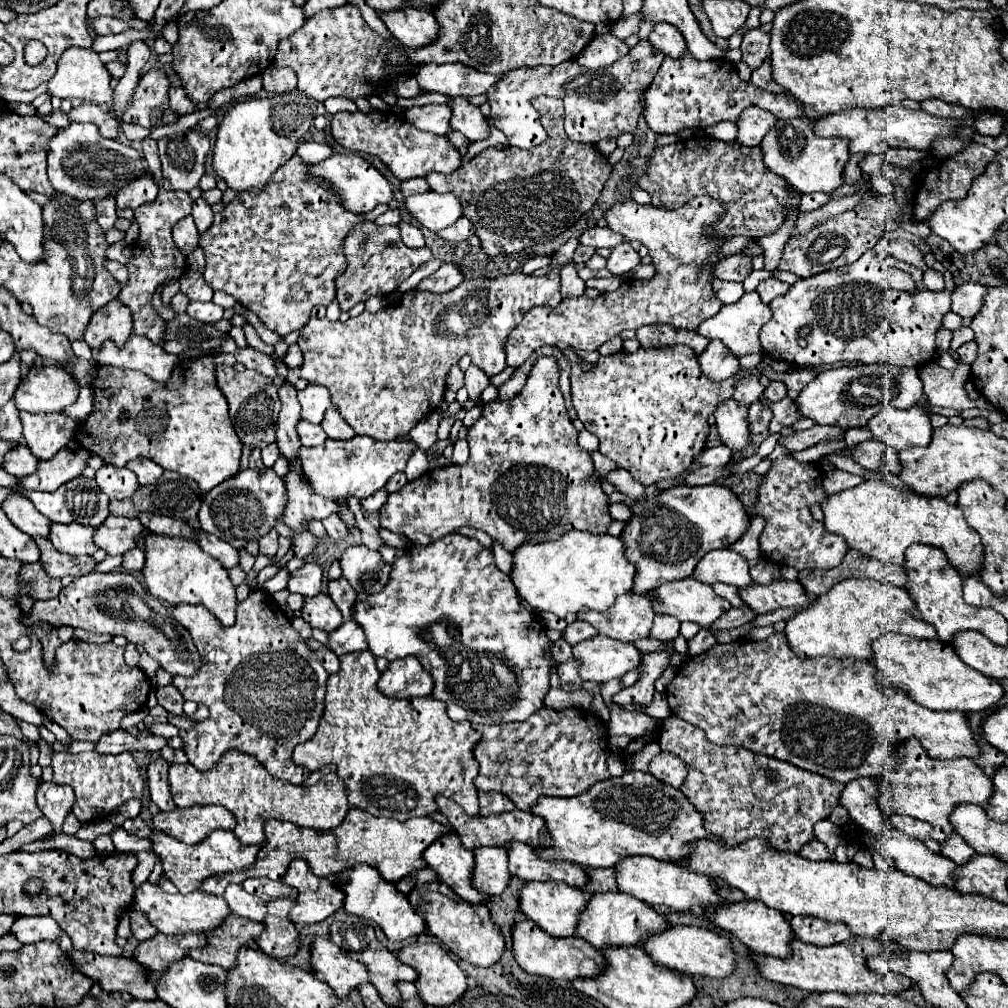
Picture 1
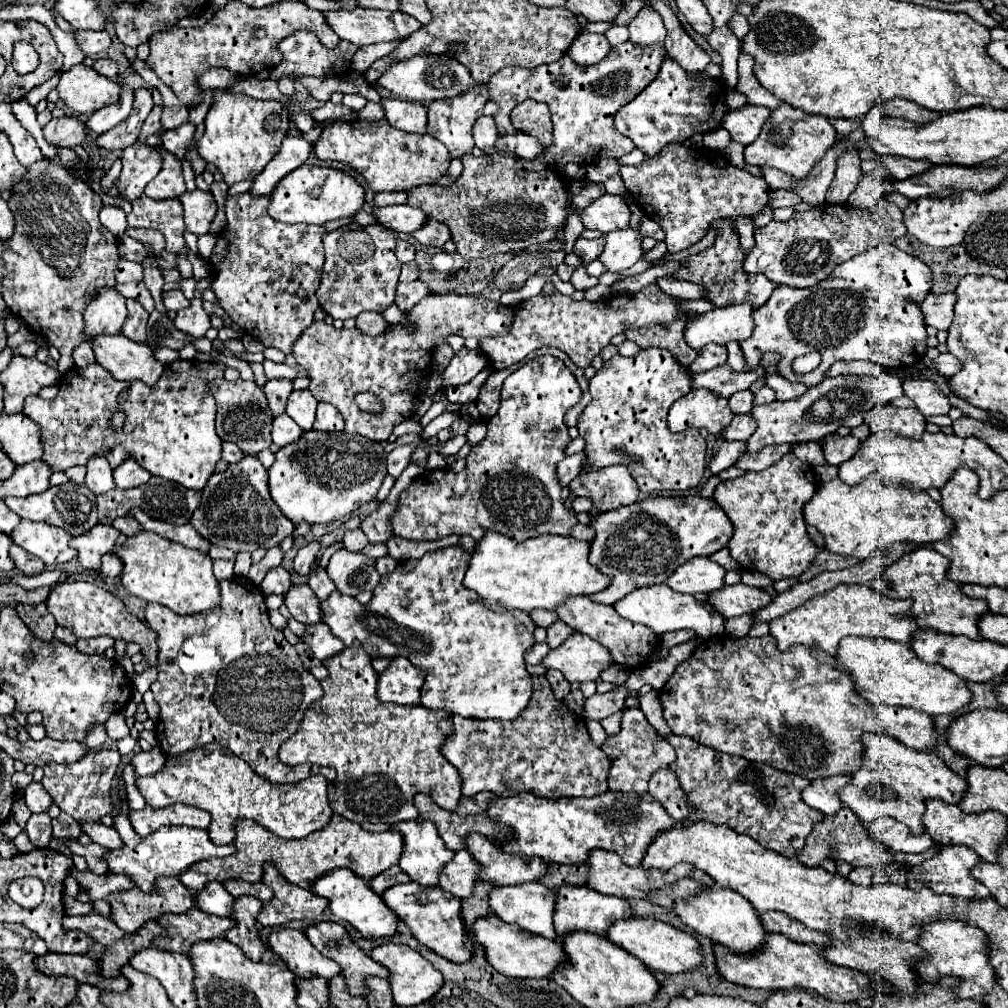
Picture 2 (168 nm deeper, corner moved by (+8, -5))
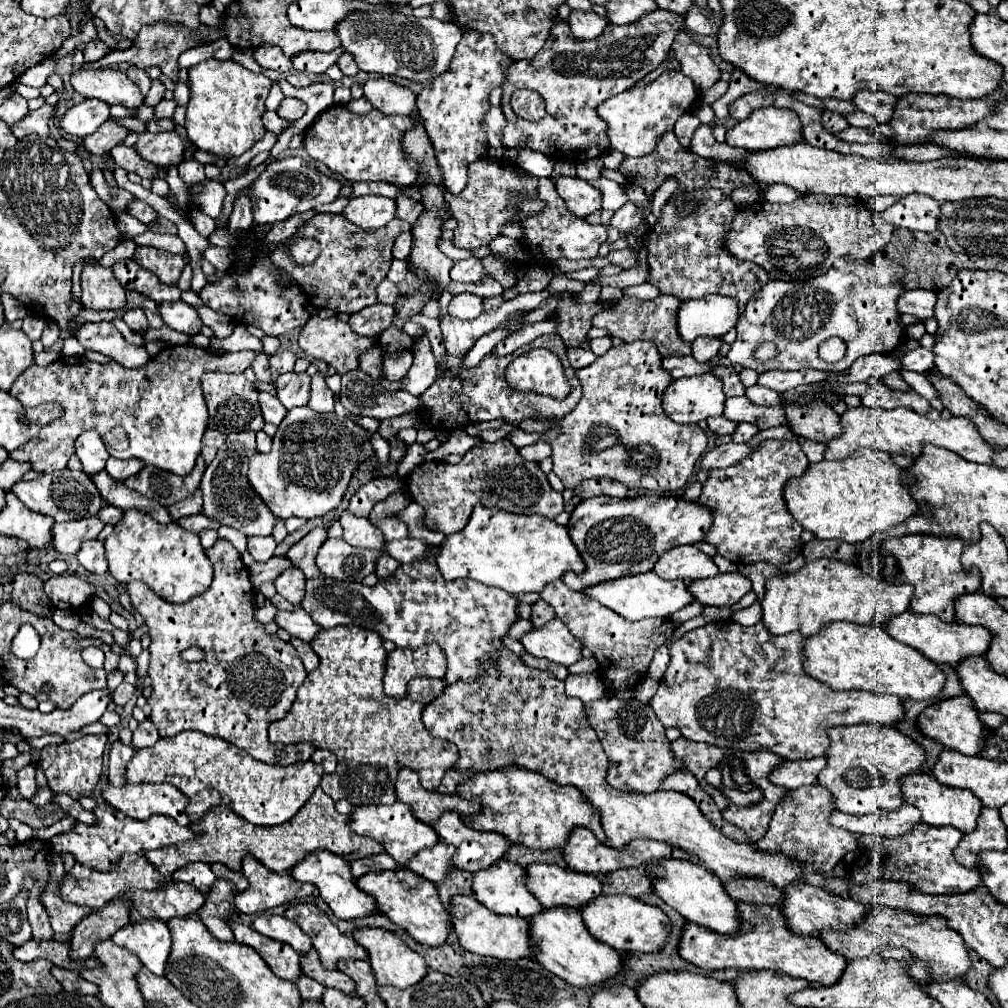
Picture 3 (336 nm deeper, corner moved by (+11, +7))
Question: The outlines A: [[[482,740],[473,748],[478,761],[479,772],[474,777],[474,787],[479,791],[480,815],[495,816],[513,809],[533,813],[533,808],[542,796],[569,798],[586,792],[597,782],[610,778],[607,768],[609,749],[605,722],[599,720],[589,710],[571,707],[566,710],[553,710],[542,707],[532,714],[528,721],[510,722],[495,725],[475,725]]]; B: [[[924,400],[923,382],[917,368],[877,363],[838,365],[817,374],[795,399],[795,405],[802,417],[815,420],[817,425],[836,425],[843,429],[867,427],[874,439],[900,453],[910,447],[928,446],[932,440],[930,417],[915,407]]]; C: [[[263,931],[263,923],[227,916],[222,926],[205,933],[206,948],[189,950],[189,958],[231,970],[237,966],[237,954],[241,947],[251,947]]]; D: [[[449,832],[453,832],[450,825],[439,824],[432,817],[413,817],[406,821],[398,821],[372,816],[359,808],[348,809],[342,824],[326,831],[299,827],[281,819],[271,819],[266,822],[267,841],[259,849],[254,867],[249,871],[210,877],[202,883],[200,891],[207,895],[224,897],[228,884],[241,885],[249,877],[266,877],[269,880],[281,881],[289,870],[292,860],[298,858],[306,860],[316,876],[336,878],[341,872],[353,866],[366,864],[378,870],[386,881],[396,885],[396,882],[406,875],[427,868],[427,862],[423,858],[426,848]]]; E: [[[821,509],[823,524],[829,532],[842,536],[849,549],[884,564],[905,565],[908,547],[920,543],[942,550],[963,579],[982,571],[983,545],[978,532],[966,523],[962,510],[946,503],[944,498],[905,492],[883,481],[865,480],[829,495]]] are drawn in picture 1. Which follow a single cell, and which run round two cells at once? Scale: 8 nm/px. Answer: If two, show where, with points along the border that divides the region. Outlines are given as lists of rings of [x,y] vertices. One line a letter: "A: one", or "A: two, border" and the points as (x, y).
A: two, border (479, 791), (503, 793), (515, 808)
B: two, border (914, 407), (882, 407), (866, 421), (866, 426)
C: one
D: one
E: one

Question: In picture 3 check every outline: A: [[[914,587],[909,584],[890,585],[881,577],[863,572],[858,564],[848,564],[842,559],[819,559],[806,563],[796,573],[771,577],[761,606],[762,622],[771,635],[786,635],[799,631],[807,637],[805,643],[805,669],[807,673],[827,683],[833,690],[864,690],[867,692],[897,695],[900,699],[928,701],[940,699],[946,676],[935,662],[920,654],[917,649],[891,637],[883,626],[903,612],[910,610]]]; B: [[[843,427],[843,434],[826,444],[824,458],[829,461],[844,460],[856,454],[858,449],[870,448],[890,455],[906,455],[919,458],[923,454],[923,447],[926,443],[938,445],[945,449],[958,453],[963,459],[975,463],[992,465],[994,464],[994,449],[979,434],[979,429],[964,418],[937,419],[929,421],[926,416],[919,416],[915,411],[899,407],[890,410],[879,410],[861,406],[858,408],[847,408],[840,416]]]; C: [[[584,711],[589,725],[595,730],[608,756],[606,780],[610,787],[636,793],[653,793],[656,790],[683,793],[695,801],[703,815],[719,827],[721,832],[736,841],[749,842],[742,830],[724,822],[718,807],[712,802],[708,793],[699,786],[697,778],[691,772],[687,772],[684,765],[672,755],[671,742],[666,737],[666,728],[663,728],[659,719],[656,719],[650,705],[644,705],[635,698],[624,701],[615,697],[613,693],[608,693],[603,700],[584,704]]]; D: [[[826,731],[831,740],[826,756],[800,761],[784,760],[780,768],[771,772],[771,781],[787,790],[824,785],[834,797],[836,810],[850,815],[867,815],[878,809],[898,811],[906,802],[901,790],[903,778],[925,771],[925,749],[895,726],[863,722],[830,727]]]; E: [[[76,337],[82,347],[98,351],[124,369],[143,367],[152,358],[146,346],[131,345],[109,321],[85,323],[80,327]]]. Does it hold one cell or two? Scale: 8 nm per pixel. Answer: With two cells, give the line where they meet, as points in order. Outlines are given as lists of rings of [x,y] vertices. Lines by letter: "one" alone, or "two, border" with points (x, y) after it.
A: two, border (882, 627), (876, 623), (858, 624), (839, 620), (828, 623), (808, 638)
B: one
C: two, border (683, 768), (675, 769), (669, 773), (660, 782), (659, 789)
D: two, border (826, 756), (826, 764), (817, 776), (818, 783)
E: one

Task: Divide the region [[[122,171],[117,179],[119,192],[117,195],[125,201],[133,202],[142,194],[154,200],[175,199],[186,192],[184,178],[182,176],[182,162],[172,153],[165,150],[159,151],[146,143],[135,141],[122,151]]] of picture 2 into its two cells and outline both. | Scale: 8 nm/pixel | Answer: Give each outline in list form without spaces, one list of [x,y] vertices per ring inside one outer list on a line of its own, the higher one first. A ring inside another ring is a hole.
[[[135,141],[122,151],[122,171],[117,179],[117,195],[133,202],[142,196],[148,182],[152,181],[163,167],[163,154],[157,148]]]
[[[172,153],[163,154],[163,167],[158,175],[148,182],[144,188],[144,195],[154,200],[175,199],[186,192],[184,178],[182,176],[182,162]]]

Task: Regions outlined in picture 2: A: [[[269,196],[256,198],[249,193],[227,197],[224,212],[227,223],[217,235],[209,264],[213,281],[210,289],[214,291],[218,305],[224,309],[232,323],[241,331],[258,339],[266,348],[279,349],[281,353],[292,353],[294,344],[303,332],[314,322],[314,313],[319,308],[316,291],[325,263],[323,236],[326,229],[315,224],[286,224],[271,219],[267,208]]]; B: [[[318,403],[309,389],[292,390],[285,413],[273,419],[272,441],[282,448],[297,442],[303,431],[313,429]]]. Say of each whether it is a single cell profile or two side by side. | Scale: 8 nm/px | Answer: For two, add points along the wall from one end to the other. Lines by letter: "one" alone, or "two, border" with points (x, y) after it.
A: one
B: two, border (285, 411), (294, 421), (303, 430)

